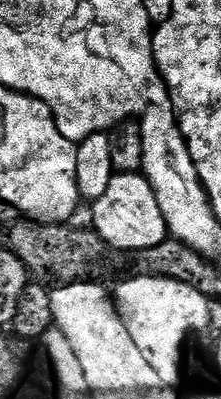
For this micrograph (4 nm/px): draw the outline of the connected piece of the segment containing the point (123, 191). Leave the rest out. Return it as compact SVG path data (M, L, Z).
M143 172L116 173L110 179L110 185L97 201L91 202L91 228L102 238L105 246L116 249L149 249L158 247L158 243L169 240L168 224L158 207L158 199L152 190L152 184Z

